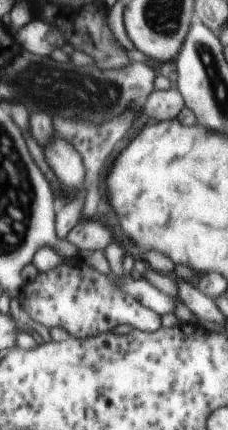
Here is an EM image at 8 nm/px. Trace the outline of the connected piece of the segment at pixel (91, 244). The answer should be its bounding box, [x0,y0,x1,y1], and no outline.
[66,219,110,251]

